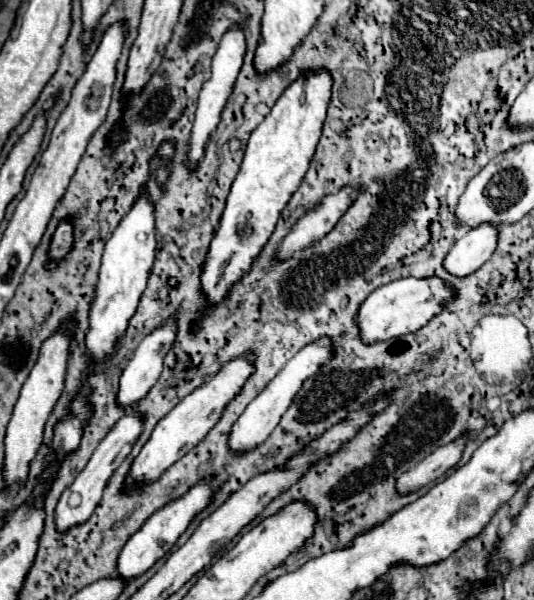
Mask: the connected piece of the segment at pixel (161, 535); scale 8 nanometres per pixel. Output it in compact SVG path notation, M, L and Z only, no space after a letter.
M206 479L206 483L198 483L196 487L192 487L182 499L176 499L174 503L162 507L160 511L156 511L138 533L134 533L128 543L124 545L124 549L120 551L118 563L116 563L116 577L124 579L124 581L132 581L138 575L146 573L160 557L164 557L172 545L178 541L178 537L186 531L186 527L190 525L190 521L194 519L196 513L200 513L208 503L210 503L210 491L212 491L212 481Z

